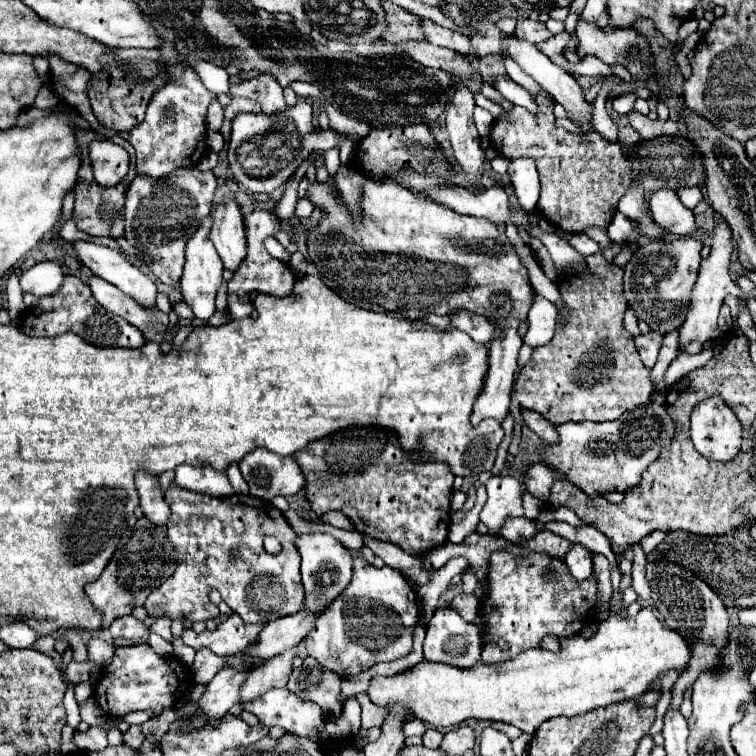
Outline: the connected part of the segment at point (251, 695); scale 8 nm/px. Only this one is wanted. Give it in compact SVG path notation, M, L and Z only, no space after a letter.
M292 647L270 659L260 659L260 663L264 665L258 665L250 671L248 681L242 685L240 699L242 701L256 699L272 687L286 687L288 677L292 673L292 661L296 655L298 655L298 647Z

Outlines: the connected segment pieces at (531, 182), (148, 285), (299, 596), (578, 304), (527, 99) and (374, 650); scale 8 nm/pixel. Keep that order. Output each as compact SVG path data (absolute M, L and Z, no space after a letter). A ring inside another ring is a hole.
M516 157L508 165L508 175L512 179L512 187L516 191L518 203L522 209L532 211L538 203L540 195L540 181L538 181L538 171L536 163L530 157Z
M74 241L72 249L78 261L84 263L84 267L88 267L94 275L116 285L126 295L134 295L134 299L144 307L156 305L154 281L134 267L124 253L90 241Z
M170 483L166 489L166 503L172 509L172 515L168 519L168 539L174 543L178 551L178 569L174 575L164 581L158 589L154 589L144 609L150 617L168 617L168 619L180 619L180 615L186 621L208 621L212 619L212 603L208 599L208 593L212 589L218 589L222 593L222 599L230 605L234 613L238 613L246 623L268 623L286 615L292 615L304 607L304 587L300 579L300 555L294 547L296 533L286 521L286 517L264 499L256 499L252 495L230 495L230 497L214 497L208 493L196 493L188 489L180 489L176 483ZM274 535L282 543L282 553L270 555L262 547L262 537Z
M602 253L588 255L584 261L586 269L582 273L560 273L558 279L558 291L562 295L562 303L568 309L568 319L562 321L558 317L552 341L532 349L532 359L518 371L514 381L514 393L520 407L544 415L552 425L560 425L566 421L614 421L626 411L648 405L650 395L654 391L650 369L644 367L634 345L634 337L624 329L622 323L626 311L622 287L624 271L614 261L606 261Z
M496 75L496 79L492 79L492 83L494 83L494 87L500 91L500 95L502 95L506 101L524 107L524 109L530 111L530 113L538 113L538 105L536 105L536 101L534 101L534 97L532 97L526 89L522 89L518 83L514 83L510 77L506 77L506 75Z
M356 557L352 581L316 619L316 629L306 637L306 651L322 667L350 679L376 663L408 655L418 619L418 595L402 573L388 565L378 569Z

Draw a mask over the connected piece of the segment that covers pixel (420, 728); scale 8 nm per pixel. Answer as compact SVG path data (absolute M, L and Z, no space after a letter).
M413 719L404 724L403 733L405 737L422 736L426 731L426 727L419 719Z

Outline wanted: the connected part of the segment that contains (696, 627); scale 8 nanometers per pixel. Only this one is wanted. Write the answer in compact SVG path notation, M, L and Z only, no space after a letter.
M658 559L658 561L648 565L646 579L650 583L652 599L656 603L658 613L660 613L662 625L680 633L692 651L688 671L682 673L672 687L670 707L680 707L680 695L696 681L696 677L702 671L712 669L718 663L720 651L728 643L728 613L726 613L722 599L702 579L698 579L694 575L694 571L688 567L680 567L676 563L668 563L664 559Z

